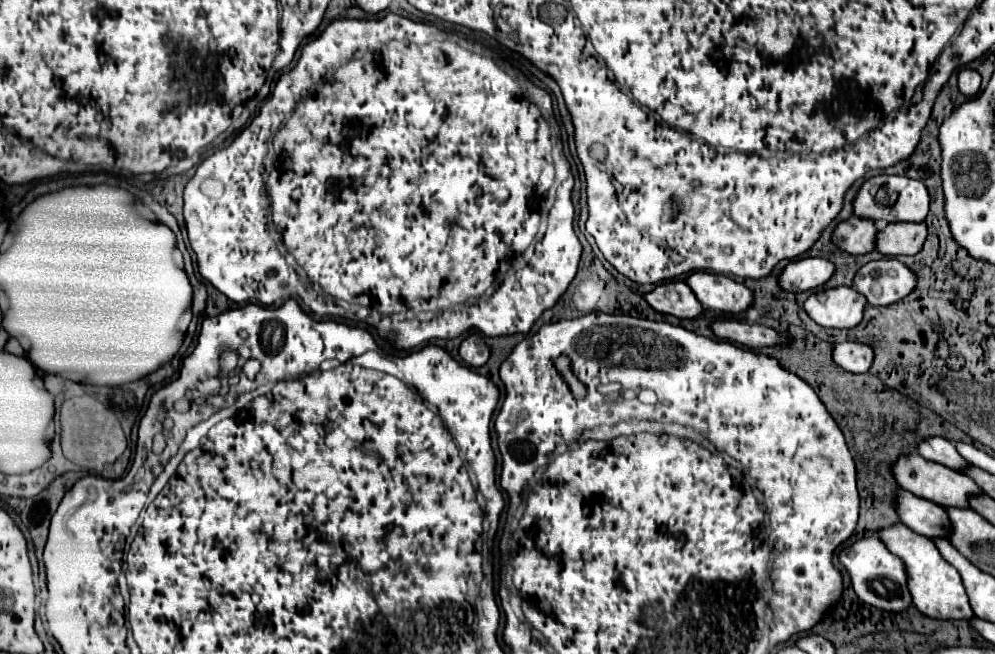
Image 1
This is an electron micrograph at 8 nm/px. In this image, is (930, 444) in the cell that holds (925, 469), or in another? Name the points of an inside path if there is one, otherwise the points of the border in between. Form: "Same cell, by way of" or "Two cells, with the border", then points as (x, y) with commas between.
Two cells, with the border (918, 453), (927, 460), (938, 462), (940, 465), (948, 466), (949, 468), (952, 468), (956, 471), (961, 471), (962, 473), (967, 473)

